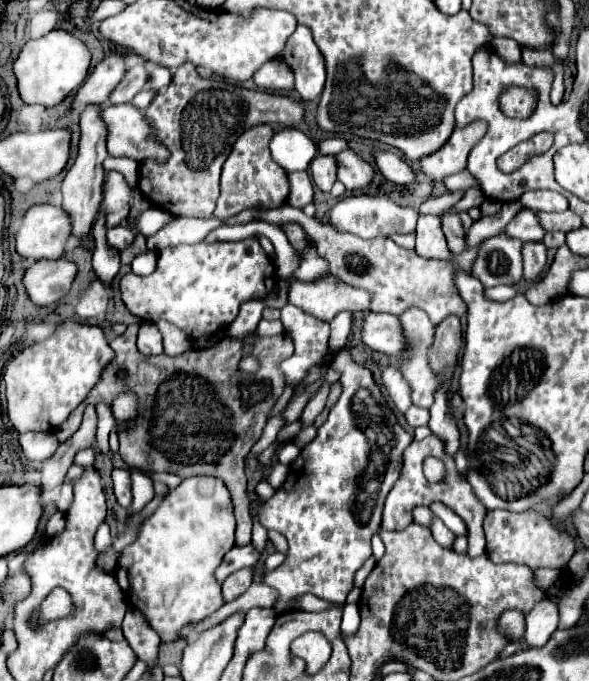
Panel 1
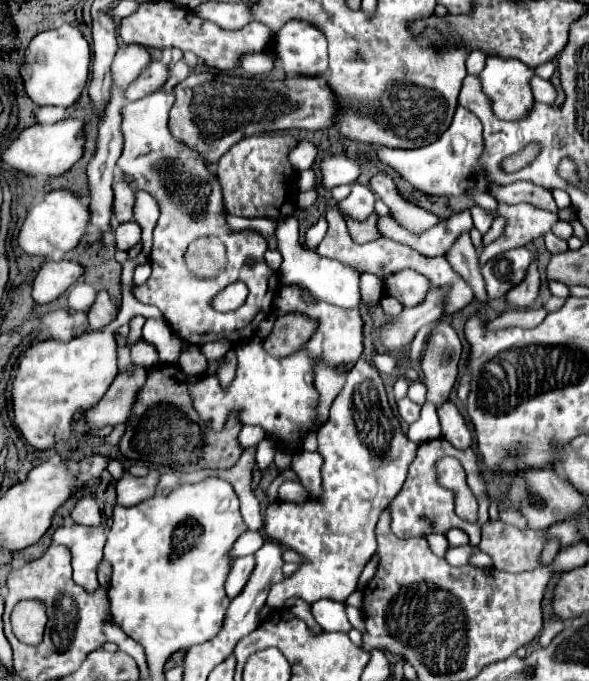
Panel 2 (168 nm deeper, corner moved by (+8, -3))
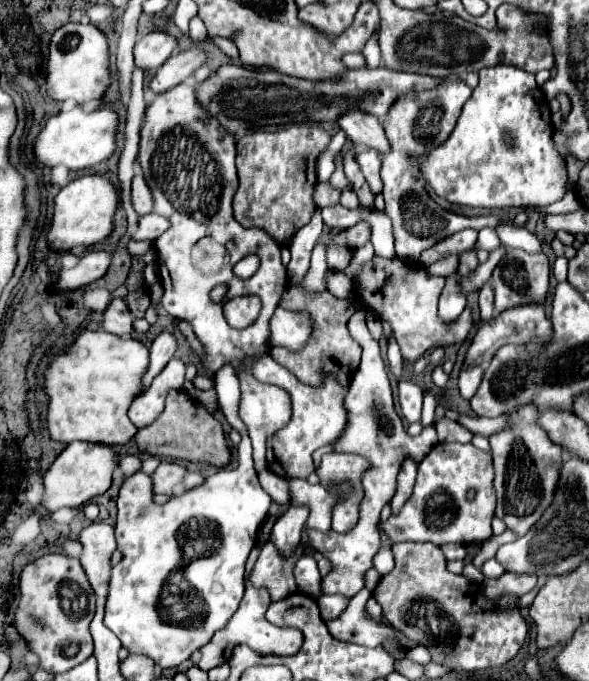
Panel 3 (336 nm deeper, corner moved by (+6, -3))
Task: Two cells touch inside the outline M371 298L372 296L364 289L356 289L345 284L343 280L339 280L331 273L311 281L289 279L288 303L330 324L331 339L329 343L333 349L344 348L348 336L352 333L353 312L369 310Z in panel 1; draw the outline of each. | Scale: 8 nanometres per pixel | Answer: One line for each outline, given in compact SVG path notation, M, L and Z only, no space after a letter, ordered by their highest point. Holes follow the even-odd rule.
M331 273L311 281L289 279L288 303L328 323L341 310L369 310L371 298L364 289L345 284Z
M341 310L329 322L331 327L331 339L329 341L333 349L344 348L348 336L352 333L352 311Z

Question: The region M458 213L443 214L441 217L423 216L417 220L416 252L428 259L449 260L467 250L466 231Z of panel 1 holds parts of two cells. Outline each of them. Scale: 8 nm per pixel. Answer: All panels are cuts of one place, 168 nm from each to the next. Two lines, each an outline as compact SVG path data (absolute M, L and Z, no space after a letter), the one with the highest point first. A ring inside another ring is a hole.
M447 213L441 215L441 226L443 226L447 246L453 257L467 250L467 232L462 227L462 220L460 219L461 218L458 213Z
M421 215L417 220L415 232L415 249L419 256L452 262L453 256L447 246L443 226L441 226L441 217Z

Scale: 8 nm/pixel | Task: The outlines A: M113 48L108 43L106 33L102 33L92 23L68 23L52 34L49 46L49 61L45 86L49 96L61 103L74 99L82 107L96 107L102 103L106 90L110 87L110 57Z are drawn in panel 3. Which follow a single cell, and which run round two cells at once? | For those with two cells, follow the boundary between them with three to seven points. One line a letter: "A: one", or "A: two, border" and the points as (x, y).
A: one

